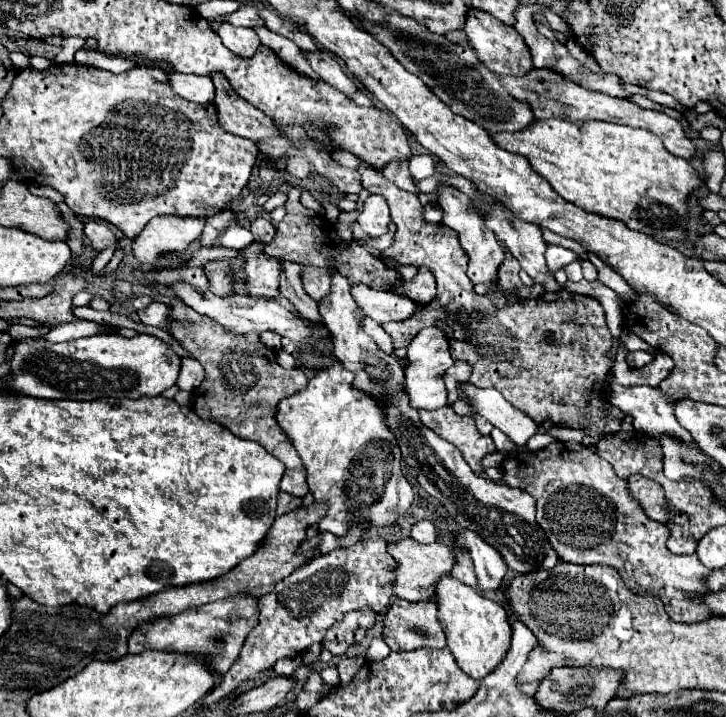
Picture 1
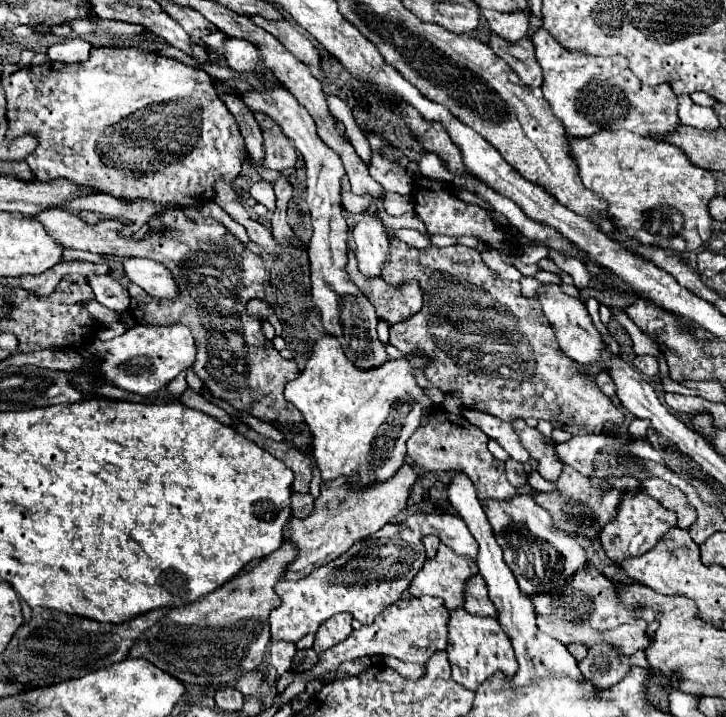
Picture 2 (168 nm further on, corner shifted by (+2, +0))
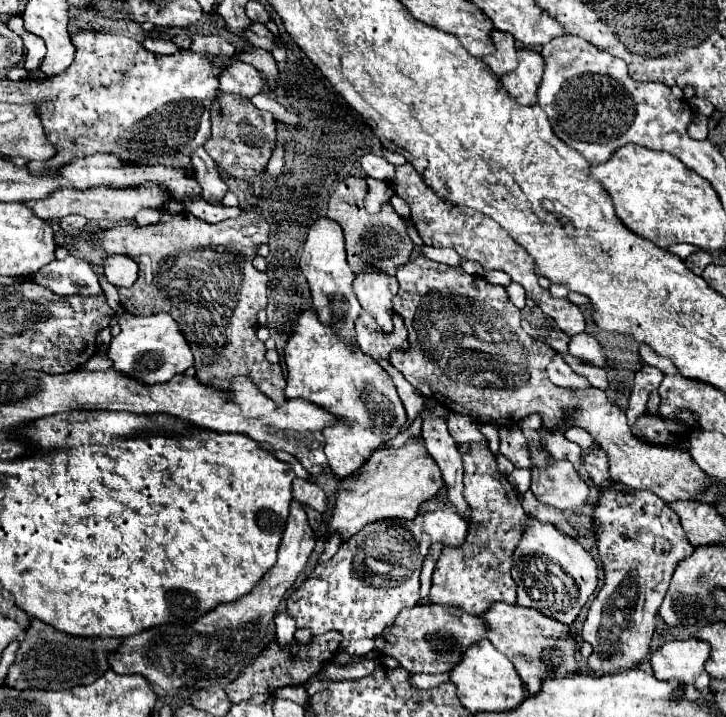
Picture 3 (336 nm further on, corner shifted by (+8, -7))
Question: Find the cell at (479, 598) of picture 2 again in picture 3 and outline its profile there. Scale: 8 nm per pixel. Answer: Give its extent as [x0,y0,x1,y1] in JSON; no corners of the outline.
[482,603,580,695]

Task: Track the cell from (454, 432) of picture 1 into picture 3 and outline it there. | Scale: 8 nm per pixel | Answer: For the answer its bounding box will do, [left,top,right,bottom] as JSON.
[430,443,528,615]

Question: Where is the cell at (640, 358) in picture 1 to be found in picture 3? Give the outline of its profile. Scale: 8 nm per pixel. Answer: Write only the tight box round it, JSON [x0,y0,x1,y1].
[628,367,664,425]

